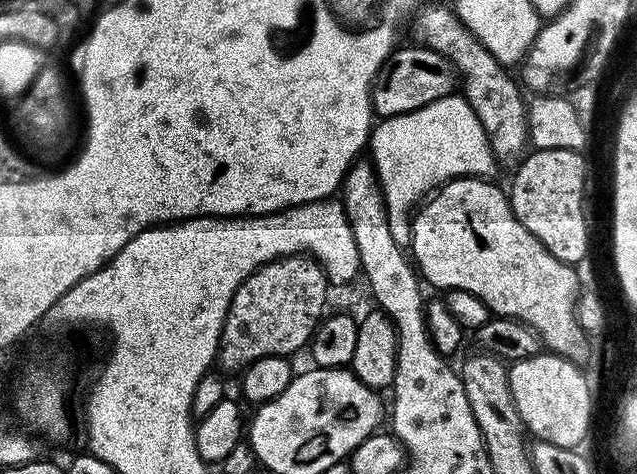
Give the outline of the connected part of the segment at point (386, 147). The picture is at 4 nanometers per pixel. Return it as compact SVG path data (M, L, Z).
M457 93L431 101L431 105L423 105L423 109L381 119L369 136L367 151L373 154L373 170L377 172L377 182L385 196L391 237L395 237L403 249L412 244L411 216L426 196L436 192L450 179L489 177L495 168L493 151L483 125L473 112L472 105Z

